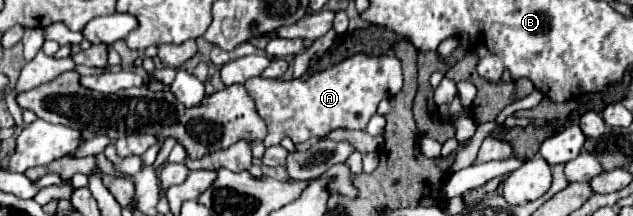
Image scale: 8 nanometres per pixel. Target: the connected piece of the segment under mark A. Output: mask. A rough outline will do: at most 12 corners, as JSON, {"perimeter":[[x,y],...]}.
{"perimeter":[[360,53],[306,81],[252,77],[264,145],[366,129],[400,93],[398,57]]}

